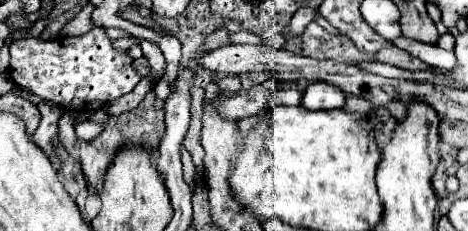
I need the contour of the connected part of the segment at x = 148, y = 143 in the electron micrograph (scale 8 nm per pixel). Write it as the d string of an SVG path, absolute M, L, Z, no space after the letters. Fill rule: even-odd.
M152 82L152 90L146 94L144 102L140 102L134 110L130 112L124 112L120 116L114 116L114 114L106 114L102 110L96 112L96 122L104 126L104 130L90 142L86 140L78 140L76 132L74 132L74 124L76 124L76 118L71 116L68 112L64 112L60 118L60 142L62 146L66 148L66 152L76 158L80 164L82 164L82 174L86 178L86 184L88 184L88 190L90 194L98 196L98 190L102 188L102 182L104 182L104 174L106 170L110 168L114 156L124 148L124 146L140 146L144 150L148 150L150 154L156 154L158 152L158 144L160 144L160 138L164 134L164 106L162 106L162 100L156 98L156 92L154 92L154 86L156 82Z

